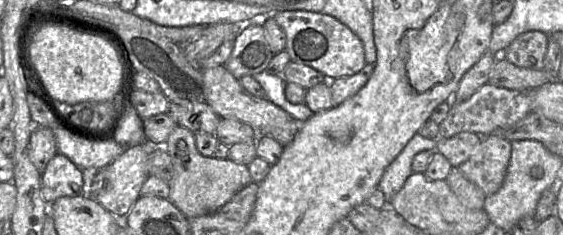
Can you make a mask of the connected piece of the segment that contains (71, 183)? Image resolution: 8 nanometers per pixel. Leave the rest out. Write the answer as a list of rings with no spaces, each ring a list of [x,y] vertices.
[[[58,152],[41,174],[41,194],[48,205],[61,197],[85,194],[84,171]]]

